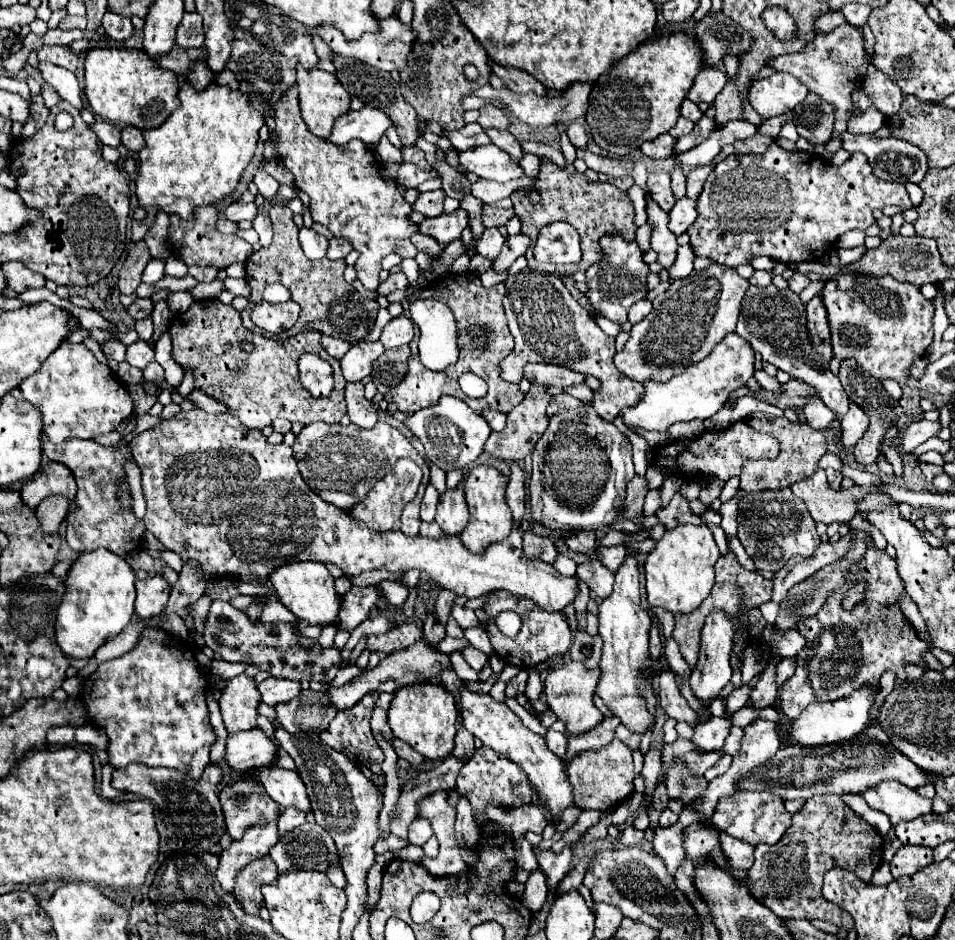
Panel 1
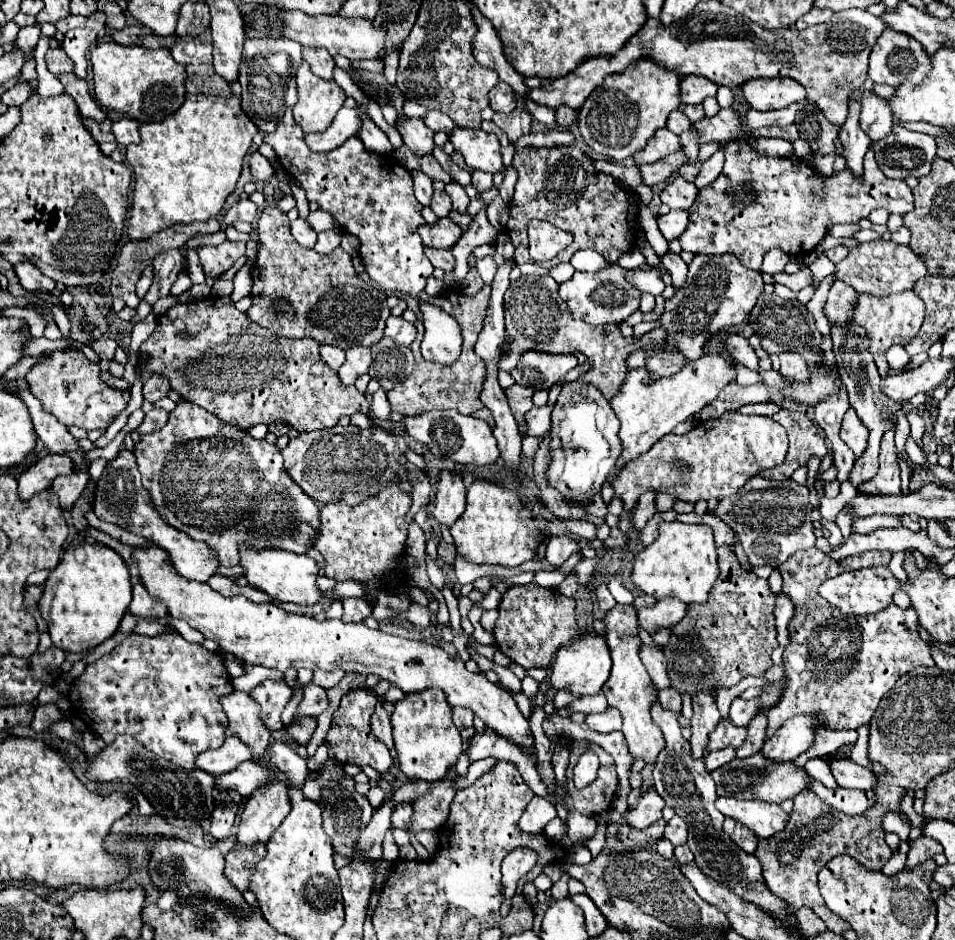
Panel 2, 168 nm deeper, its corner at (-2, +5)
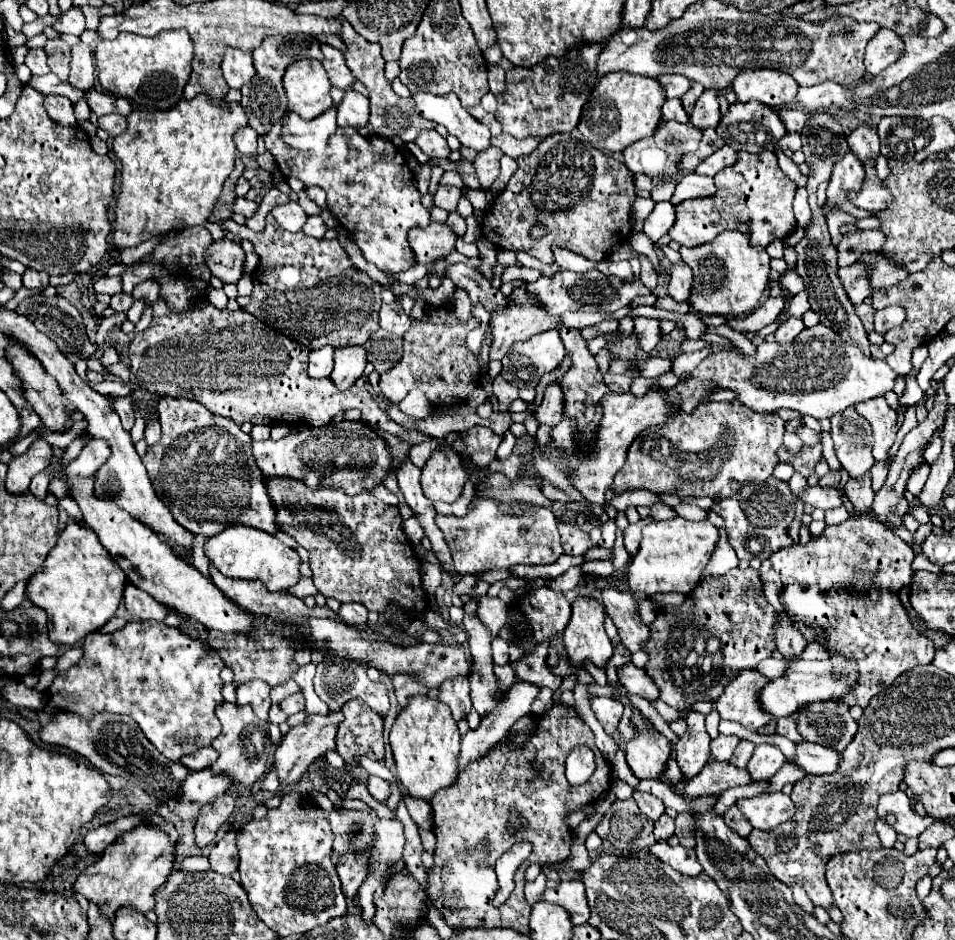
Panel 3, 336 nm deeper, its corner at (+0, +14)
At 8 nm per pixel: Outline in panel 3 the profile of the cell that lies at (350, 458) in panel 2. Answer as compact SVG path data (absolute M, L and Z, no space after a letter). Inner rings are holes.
M347 420L291 432L277 442L253 442L253 454L259 468L269 478L293 478L303 482L307 488L335 488L349 496L373 490L393 470L393 454L383 436L363 422Z

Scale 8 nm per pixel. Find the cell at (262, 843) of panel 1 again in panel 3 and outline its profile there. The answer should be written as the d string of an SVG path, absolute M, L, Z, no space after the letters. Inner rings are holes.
M331 712L327 716L313 714L313 716L309 716L309 724L291 728L291 732L277 746L275 760L271 764L277 770L277 776L279 776L279 790L275 794L281 796L289 788L293 788L317 758L321 758L329 748L335 748L335 734L337 734L339 722L341 722L341 712Z

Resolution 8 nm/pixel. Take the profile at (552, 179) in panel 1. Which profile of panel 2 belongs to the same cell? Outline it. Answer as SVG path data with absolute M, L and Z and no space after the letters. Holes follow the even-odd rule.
M553 147L549 151L519 151L513 157L517 175L515 195L509 201L509 221L505 233L515 245L515 261L527 263L529 247L527 241L519 241L519 227L527 229L531 219L545 219L563 231L573 235L573 242L553 258L553 267L569 262L579 249L595 249L609 263L615 263L635 243L637 233L637 197L633 191L625 191L607 173L595 169L593 159L579 147Z

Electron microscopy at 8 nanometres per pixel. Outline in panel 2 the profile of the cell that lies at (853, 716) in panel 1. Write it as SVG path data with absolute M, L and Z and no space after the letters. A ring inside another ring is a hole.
M799 715L797 719L789 719L783 727L767 739L763 747L763 757L775 763L787 763L799 757L813 743L817 731L817 719L809 719L807 715Z

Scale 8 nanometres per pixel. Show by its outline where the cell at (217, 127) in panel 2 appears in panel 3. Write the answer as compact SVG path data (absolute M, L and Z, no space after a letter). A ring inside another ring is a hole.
M211 98L181 100L171 110L157 112L131 112L127 116L129 128L113 140L115 156L121 162L121 192L117 196L113 244L133 248L141 242L163 236L171 228L205 224L217 204L223 182L235 168L235 132L247 126L247 114L239 104L215 104Z

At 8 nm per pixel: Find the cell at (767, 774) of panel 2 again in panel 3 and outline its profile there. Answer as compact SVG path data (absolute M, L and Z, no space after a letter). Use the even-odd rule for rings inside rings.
M709 762L691 782L679 784L677 792L687 798L697 798L705 794L723 794L733 786L751 784L747 768L731 766L731 762Z

